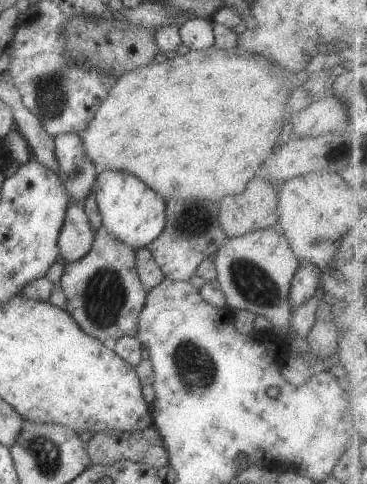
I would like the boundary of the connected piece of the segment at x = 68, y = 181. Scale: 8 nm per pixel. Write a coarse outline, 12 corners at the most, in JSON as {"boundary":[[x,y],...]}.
{"boundary":[[78,134],[54,140],[59,180],[73,202],[91,192],[98,173]]}

